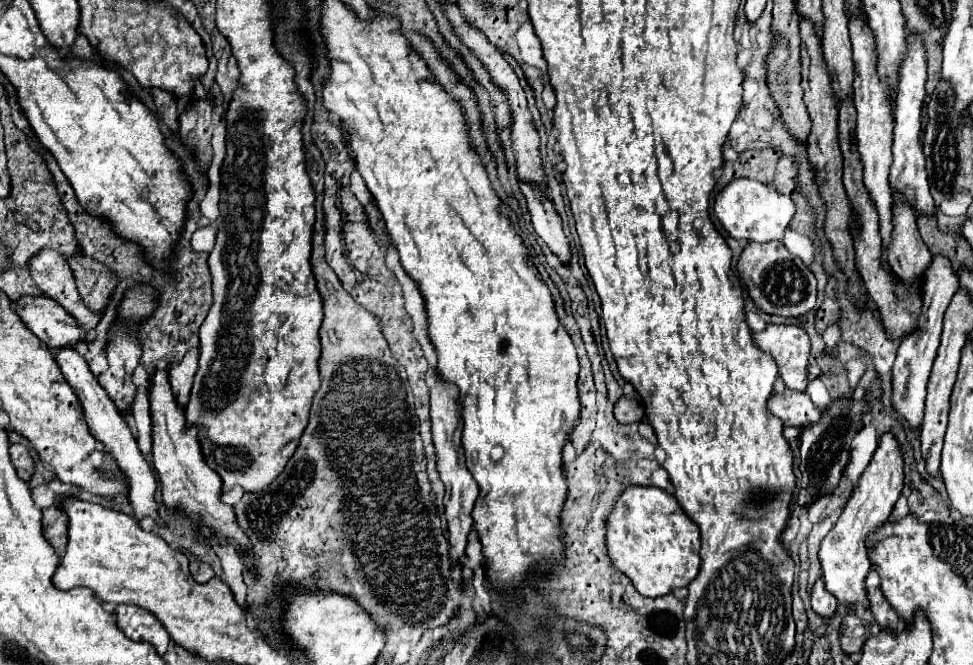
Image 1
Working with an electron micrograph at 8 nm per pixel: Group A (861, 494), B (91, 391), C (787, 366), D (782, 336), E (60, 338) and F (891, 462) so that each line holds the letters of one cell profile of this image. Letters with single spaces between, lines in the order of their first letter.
A F
B
C D
E

